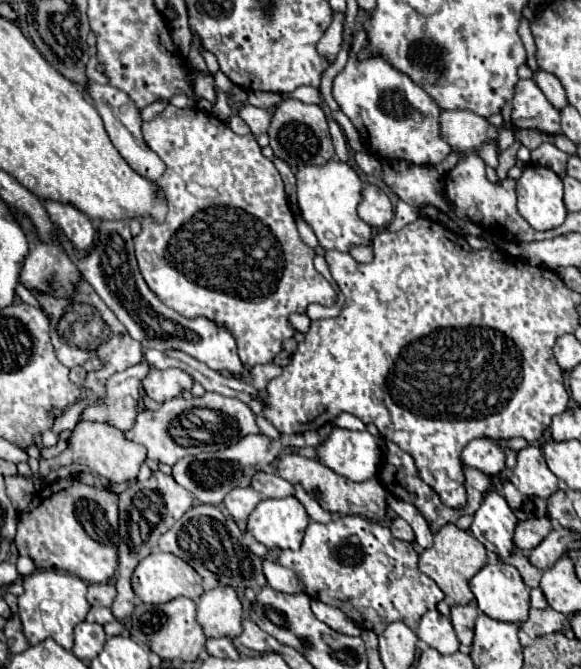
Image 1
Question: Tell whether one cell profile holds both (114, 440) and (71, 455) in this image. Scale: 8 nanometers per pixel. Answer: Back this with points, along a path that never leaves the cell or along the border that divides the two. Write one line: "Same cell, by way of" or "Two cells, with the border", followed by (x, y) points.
Same cell, by way of (92, 450)

